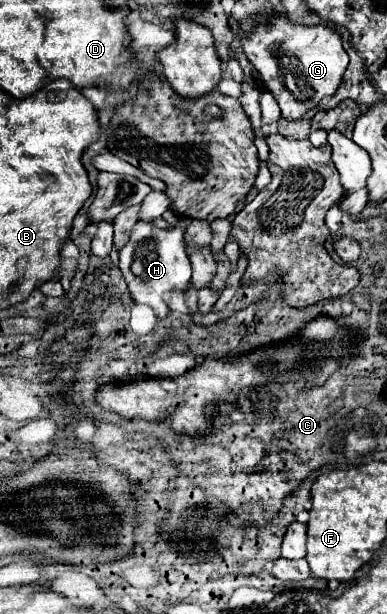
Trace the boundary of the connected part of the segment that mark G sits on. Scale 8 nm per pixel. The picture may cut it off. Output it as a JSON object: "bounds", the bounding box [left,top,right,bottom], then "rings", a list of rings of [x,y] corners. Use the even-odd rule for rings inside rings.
{"bounds":[232,19,348,119],"rings":[[[276,19],[270,27],[260,25],[252,37],[236,39],[232,49],[236,47],[240,47],[258,69],[266,89],[276,97],[286,119],[302,119],[308,109],[314,109],[320,103],[322,97],[334,95],[348,65],[348,55],[336,31],[324,25],[292,25],[288,19]]]}

